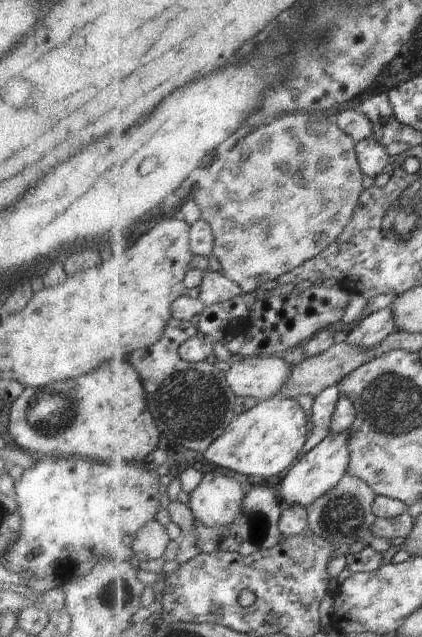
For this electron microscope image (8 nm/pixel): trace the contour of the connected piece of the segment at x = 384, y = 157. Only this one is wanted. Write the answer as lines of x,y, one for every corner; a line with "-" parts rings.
375,137
356,143
355,150
364,175
372,179
382,174
386,165
394,159
388,152
388,148
384,144
380,144

